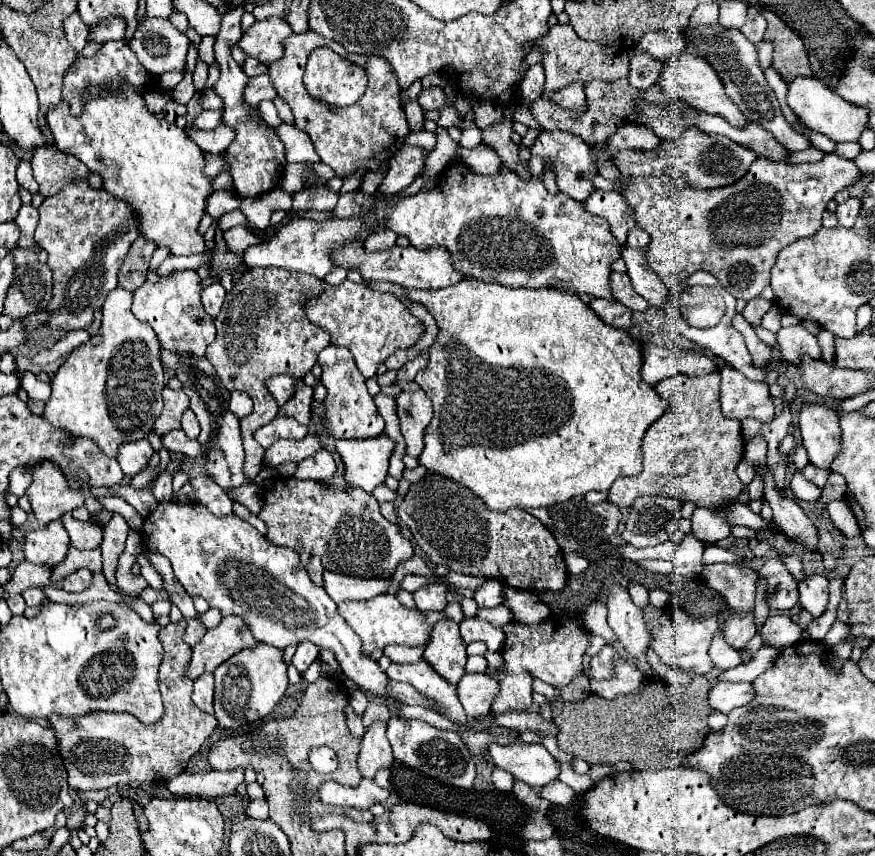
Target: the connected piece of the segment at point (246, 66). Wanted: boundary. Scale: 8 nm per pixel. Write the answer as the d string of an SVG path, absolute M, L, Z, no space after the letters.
M247 56L245 58L245 62L243 62L243 72L249 76L249 78L253 78L253 76L257 76L257 74L261 74L265 68L267 68L267 64L263 64L263 62L259 62L259 60L255 60L253 56Z

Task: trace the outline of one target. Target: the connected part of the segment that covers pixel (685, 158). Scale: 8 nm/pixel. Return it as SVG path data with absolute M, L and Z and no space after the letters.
M689 128L683 132L679 140L661 140L661 146L653 152L619 152L619 160L615 166L619 168L623 178L629 176L681 176L691 188L711 190L729 186L747 174L749 164L755 160L755 152L727 140L725 136L703 136L697 128Z

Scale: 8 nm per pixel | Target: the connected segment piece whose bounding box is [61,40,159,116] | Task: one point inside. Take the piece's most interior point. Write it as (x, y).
(115, 65)

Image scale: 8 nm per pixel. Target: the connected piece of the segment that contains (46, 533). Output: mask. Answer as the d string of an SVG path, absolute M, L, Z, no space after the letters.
M53 520L43 530L33 530L25 536L23 552L25 560L31 564L45 566L49 570L55 570L67 556L69 548L69 534L59 520Z

